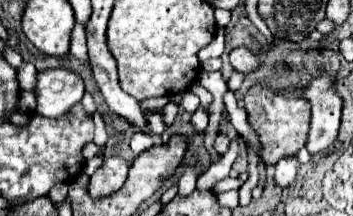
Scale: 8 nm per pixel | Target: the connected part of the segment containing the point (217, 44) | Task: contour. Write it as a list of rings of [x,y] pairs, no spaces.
[[[217,26],[217,34],[213,37],[212,41],[198,53],[200,62],[206,61],[211,58],[221,57],[225,50],[225,36],[224,29]]]

